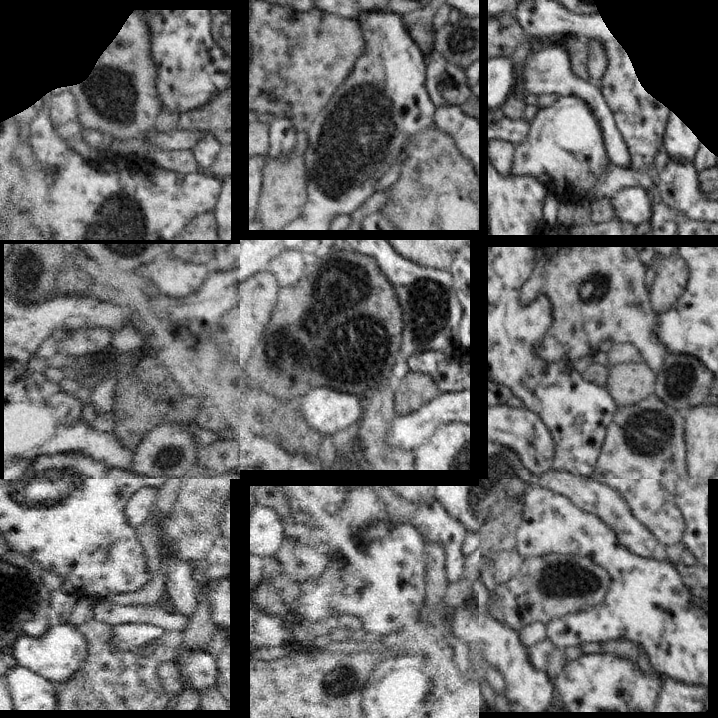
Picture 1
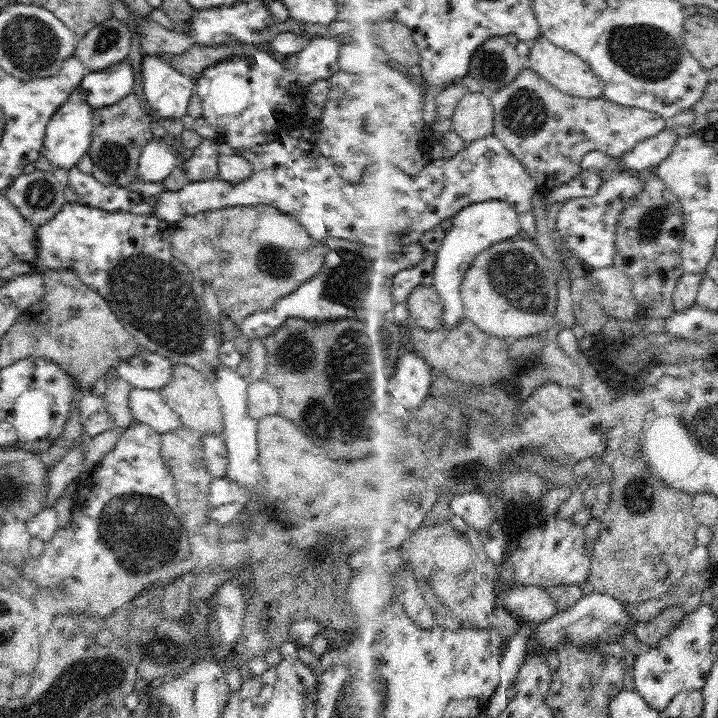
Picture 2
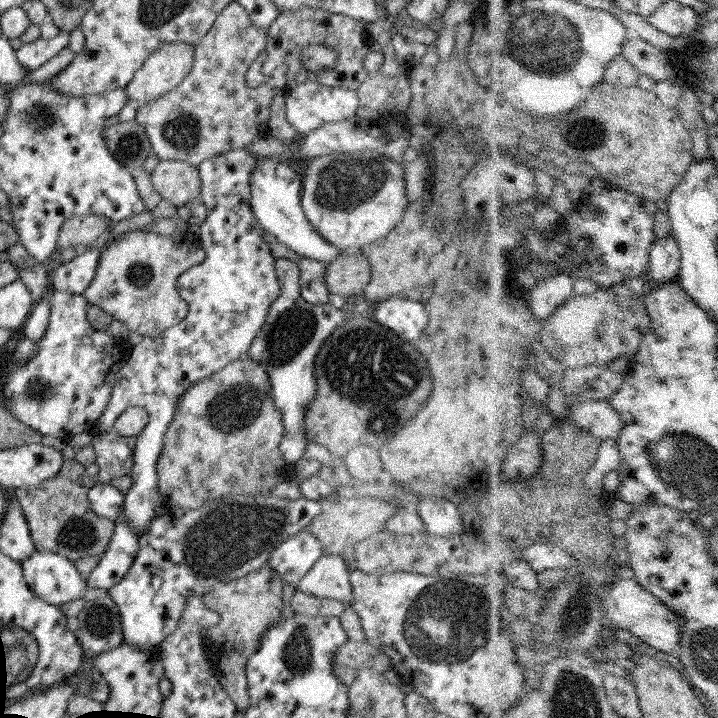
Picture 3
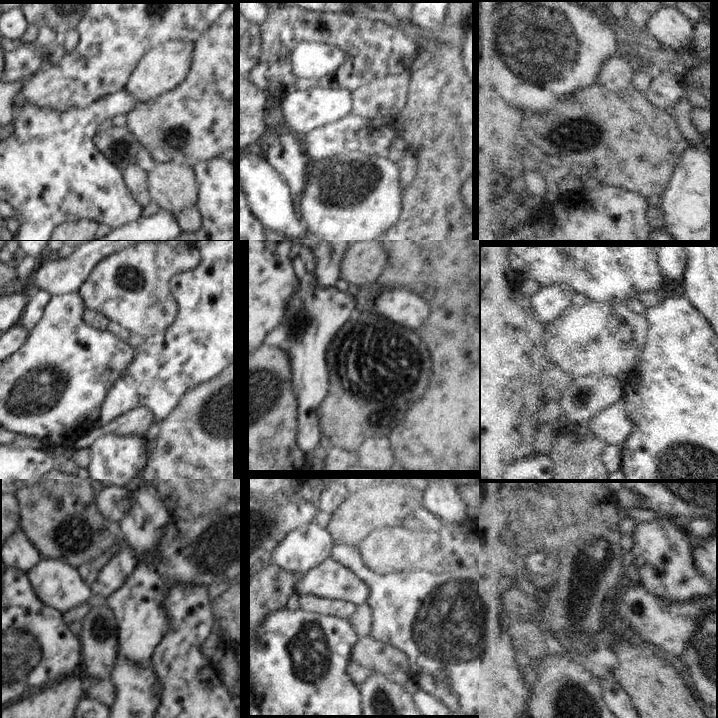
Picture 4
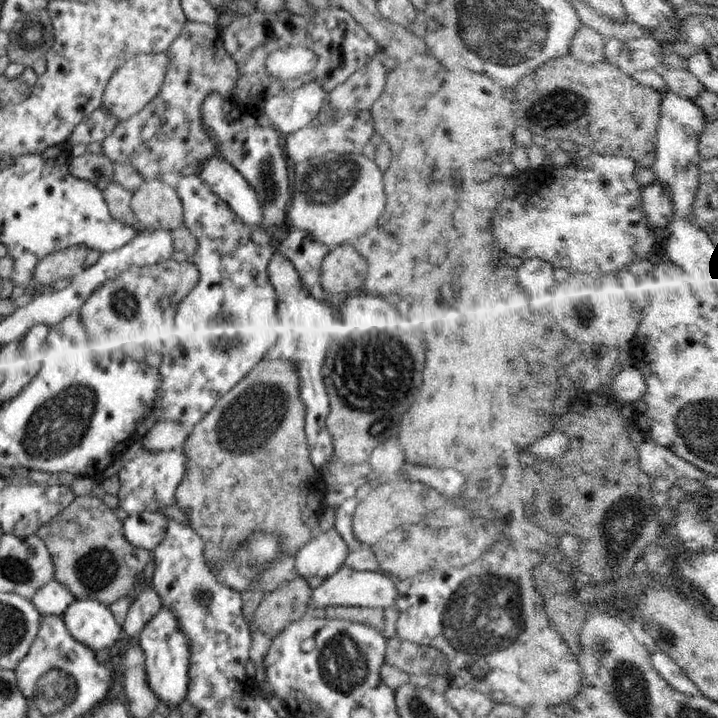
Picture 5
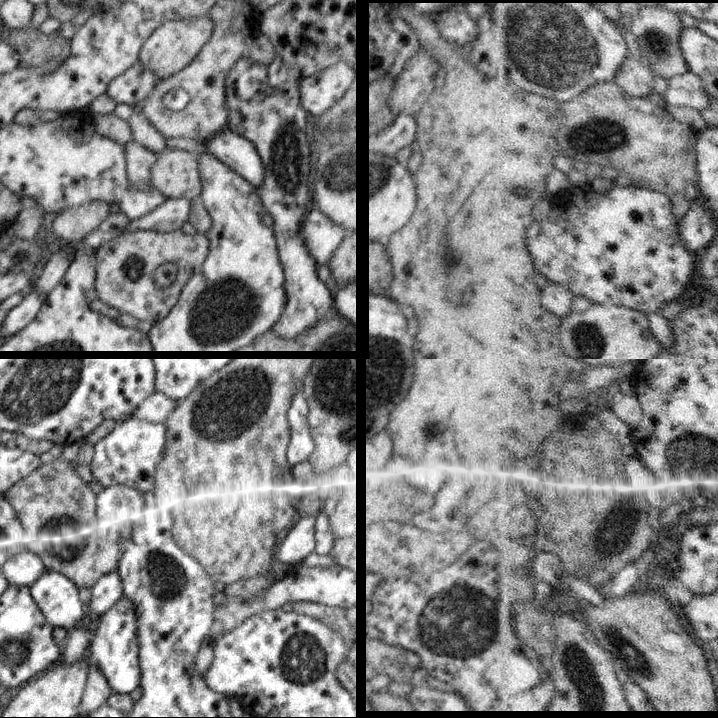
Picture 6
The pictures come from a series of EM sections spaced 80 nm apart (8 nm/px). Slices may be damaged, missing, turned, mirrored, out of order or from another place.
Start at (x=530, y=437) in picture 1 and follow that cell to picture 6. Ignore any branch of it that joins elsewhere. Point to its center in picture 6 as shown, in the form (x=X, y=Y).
(x=237, y=152)

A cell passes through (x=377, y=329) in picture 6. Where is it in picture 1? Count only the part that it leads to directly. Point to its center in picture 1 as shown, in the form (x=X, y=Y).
(x=327, y=411)

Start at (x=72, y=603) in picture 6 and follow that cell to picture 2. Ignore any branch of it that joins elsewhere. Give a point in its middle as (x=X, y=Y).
(x=68, y=136)

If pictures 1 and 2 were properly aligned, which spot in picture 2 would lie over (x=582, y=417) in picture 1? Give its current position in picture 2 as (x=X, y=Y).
(x=487, y=169)

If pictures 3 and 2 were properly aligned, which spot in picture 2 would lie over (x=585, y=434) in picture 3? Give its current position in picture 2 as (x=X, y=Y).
(x=360, y=609)

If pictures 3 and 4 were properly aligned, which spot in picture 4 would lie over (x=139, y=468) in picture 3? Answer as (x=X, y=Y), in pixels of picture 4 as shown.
(x=132, y=470)

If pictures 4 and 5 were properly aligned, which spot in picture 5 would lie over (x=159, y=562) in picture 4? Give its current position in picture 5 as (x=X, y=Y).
(x=189, y=583)

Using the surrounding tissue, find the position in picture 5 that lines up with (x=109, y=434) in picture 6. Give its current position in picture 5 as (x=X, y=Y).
(x=133, y=461)

